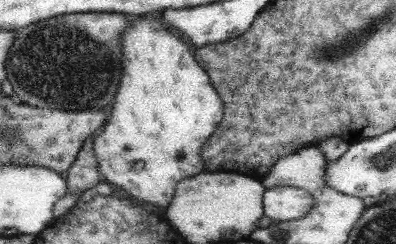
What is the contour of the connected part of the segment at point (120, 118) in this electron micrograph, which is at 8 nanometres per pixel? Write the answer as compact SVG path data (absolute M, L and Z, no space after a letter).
M134 16L120 40L121 50L125 52L125 72L121 78L121 88L117 88L117 100L107 110L111 114L107 115L107 122L94 136L93 153L103 181L119 186L131 198L164 210L172 202L180 180L205 172L201 152L224 116L223 101L213 89L208 73L197 60L193 60L185 42L165 32L157 20L139 20Z

